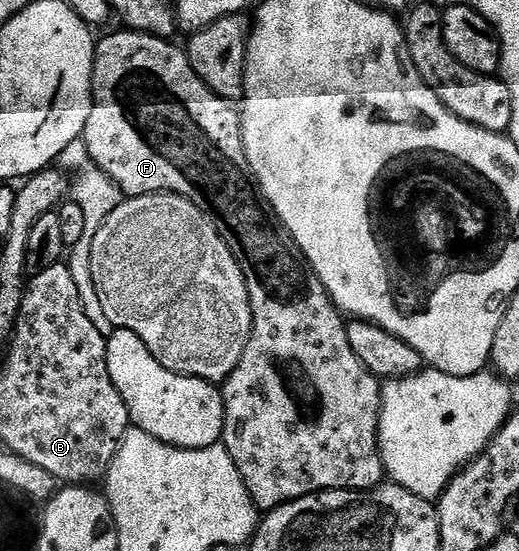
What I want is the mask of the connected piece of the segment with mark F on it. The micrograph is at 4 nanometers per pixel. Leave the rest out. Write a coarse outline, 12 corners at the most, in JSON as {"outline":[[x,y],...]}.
{"outline":[[109,33],[90,159],[245,276],[223,444],[258,510],[386,480],[382,382],[172,40]]}

